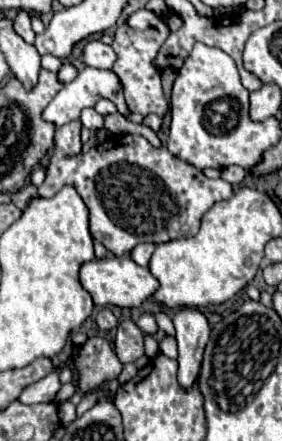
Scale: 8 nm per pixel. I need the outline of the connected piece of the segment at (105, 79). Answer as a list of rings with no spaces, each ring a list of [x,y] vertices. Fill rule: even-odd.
[[[82,68],[80,74],[70,82],[66,84],[56,96],[54,100],[46,106],[44,110],[44,120],[56,124],[56,126],[62,126],[62,124],[68,124],[72,120],[78,120],[80,118],[80,112],[84,108],[94,108],[94,104],[100,100],[100,98],[108,98],[116,104],[118,112],[122,116],[128,116],[128,108],[124,104],[124,86],[120,82],[120,78],[112,72],[112,70],[98,70],[98,68]]]

